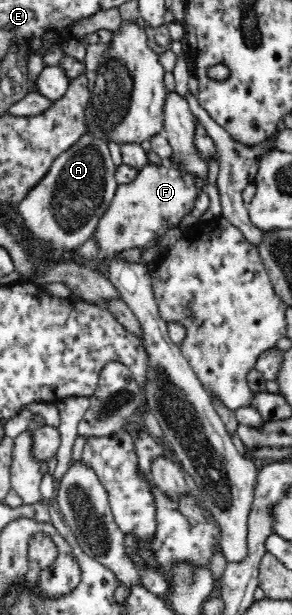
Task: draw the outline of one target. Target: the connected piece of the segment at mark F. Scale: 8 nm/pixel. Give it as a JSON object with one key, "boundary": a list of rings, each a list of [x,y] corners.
{"boundary":[[[150,163],[132,182],[117,186],[108,209],[98,222],[92,239],[96,240],[101,256],[114,256],[126,249],[142,249],[162,238],[168,229],[178,226],[186,213],[191,215],[198,192],[190,173],[178,171],[167,163],[161,167]]]}

